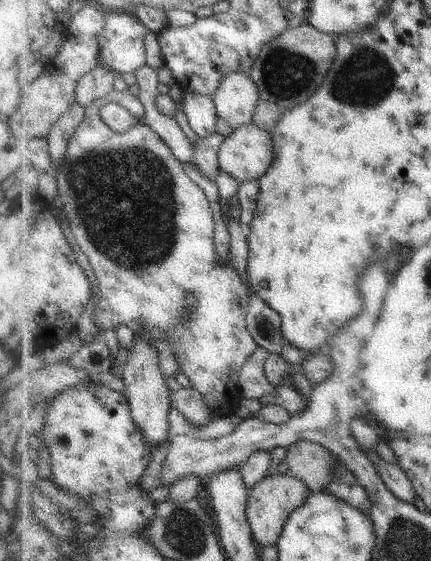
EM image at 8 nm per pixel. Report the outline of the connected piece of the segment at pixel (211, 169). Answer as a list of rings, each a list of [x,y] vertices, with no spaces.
[[[220,132],[214,133],[208,139],[200,137],[194,141],[196,161],[194,161],[193,167],[210,181],[216,181],[218,174],[223,171],[220,167],[219,153],[224,141],[225,137]]]

